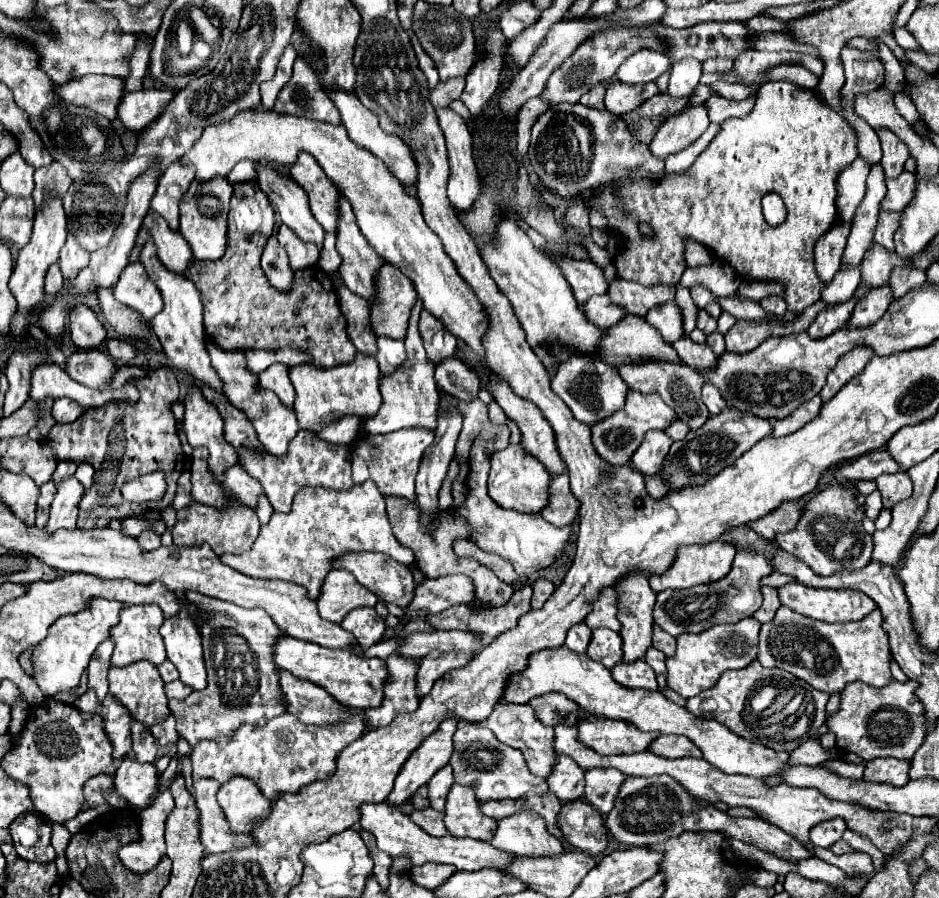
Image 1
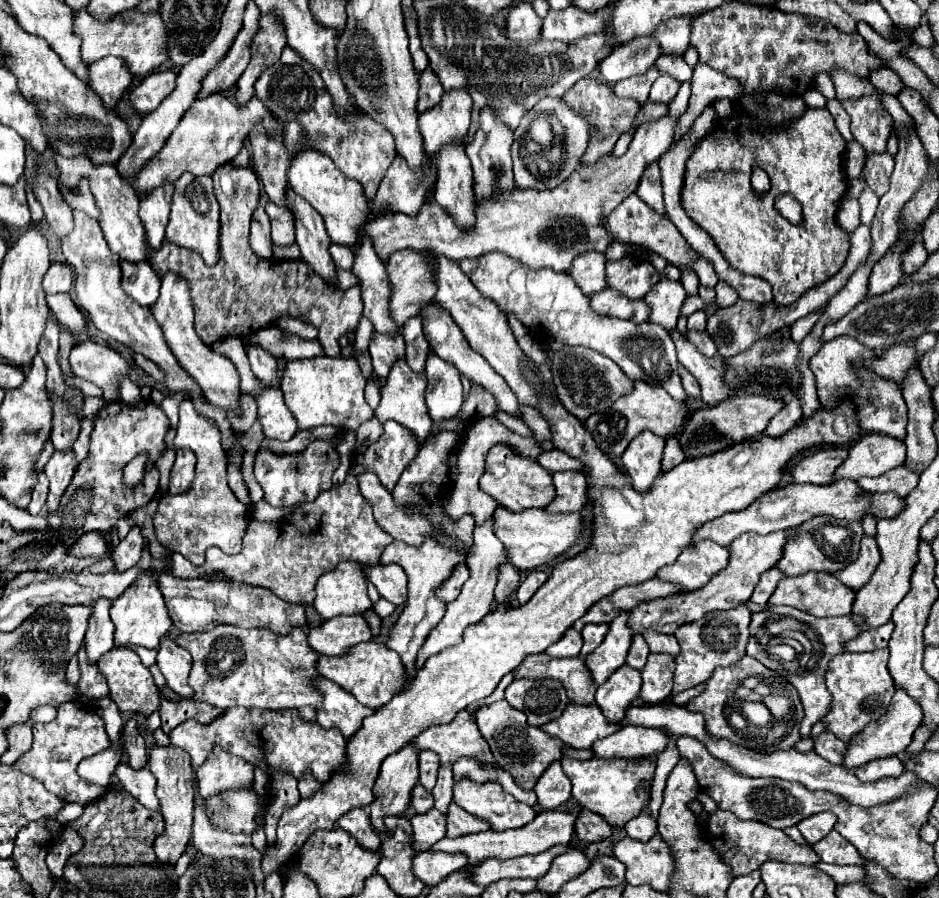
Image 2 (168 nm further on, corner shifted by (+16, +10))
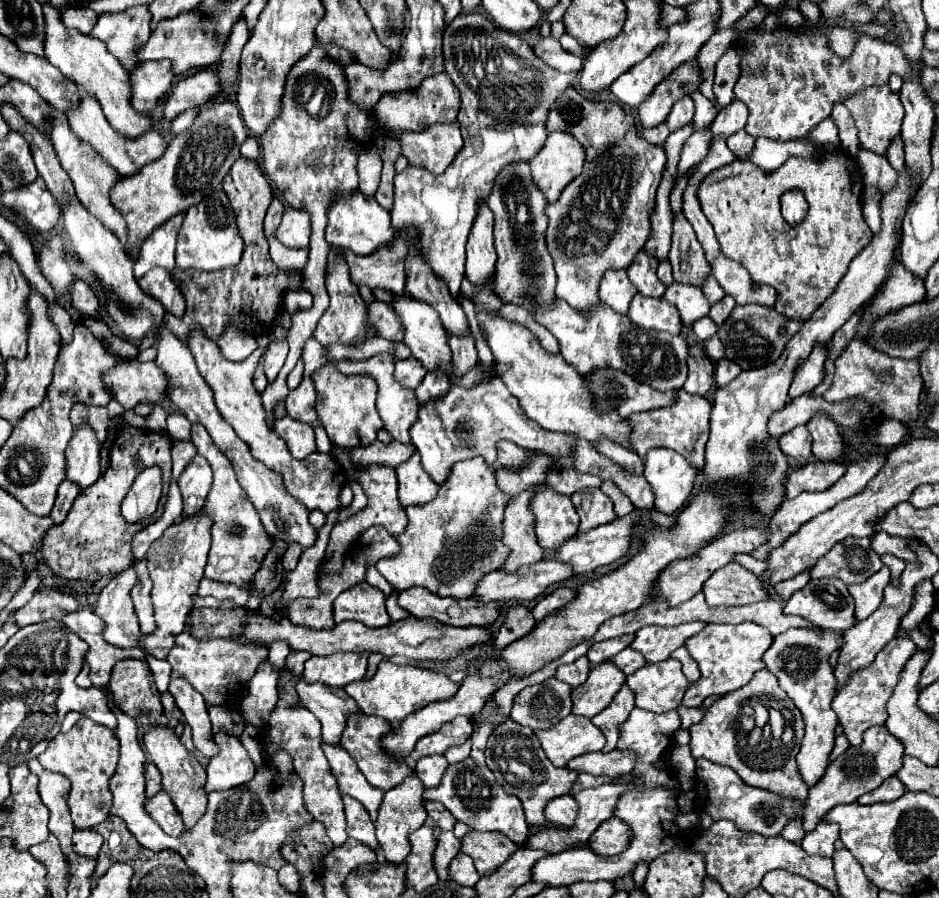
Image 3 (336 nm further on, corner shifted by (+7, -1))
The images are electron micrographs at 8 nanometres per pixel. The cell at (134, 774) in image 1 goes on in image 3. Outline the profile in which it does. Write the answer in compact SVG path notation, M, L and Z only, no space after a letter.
M159 791L153 797L147 797L145 809L149 811L149 815L153 815L153 819L161 825L161 829L167 835L179 837L185 831L181 815L177 813L175 805L171 803L171 799L169 799L169 795L165 791Z

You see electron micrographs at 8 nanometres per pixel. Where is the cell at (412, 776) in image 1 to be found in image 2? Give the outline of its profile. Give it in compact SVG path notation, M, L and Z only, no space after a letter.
M408 744L400 752L384 760L380 768L380 776L374 784L374 802L370 804L370 824L378 834L382 836L388 834L388 828L384 824L386 816L402 816L408 810L410 794L416 784L418 784L418 752L412 748L412 744Z

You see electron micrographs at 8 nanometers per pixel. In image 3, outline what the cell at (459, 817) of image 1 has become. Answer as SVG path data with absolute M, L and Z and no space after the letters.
M471 831L461 839L461 851L473 857L479 875L491 873L515 849L517 845L511 839L505 839L505 835L497 835L495 831L489 831L489 833Z

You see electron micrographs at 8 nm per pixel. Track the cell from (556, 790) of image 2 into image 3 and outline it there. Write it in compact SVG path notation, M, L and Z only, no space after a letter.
M561 795L561 799L553 799L545 807L545 819L559 827L571 827L577 817L577 801L573 795Z

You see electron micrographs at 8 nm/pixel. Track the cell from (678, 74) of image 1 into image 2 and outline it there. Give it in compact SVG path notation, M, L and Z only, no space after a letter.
M662 74L656 84L652 86L652 92L650 92L650 102L658 102L658 104L670 104L672 98L676 96L680 84L668 76L668 74Z

